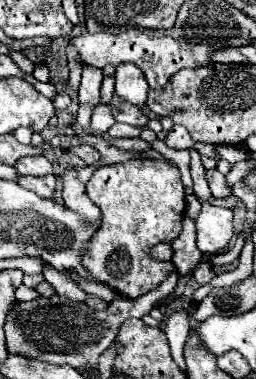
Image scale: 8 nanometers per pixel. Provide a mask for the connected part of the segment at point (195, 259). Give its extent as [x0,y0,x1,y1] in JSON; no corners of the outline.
[172,218,202,274]

